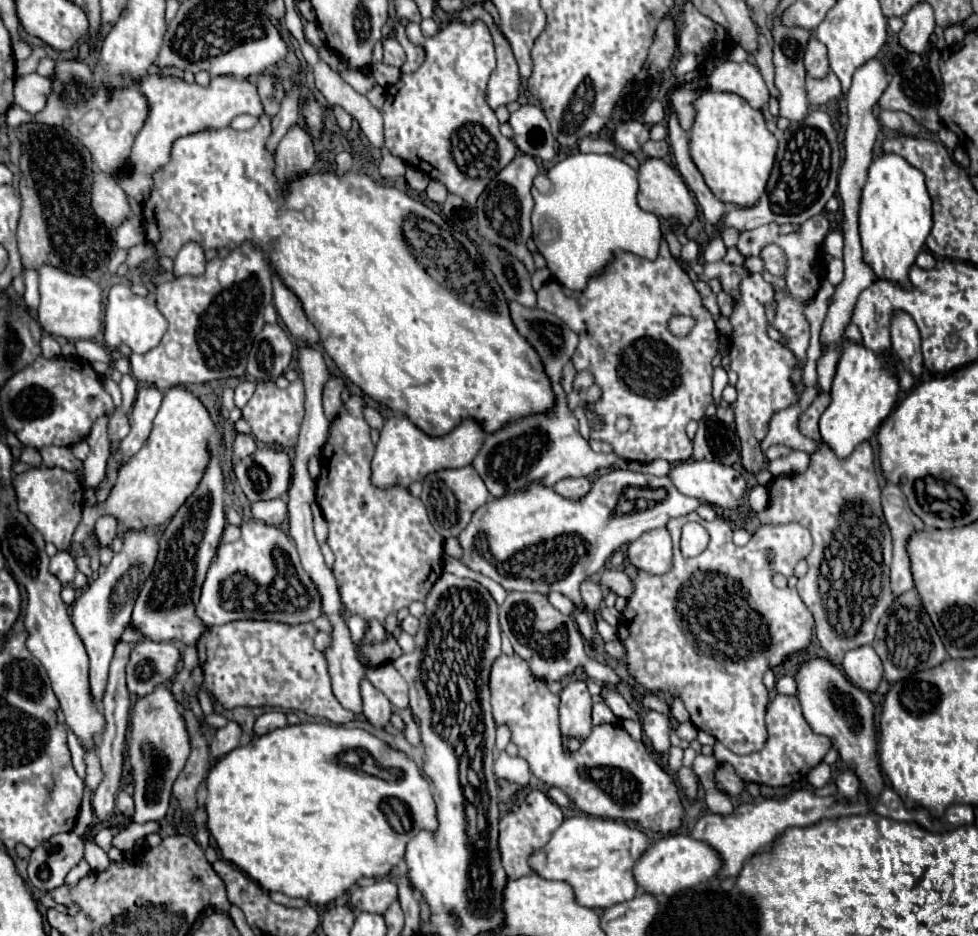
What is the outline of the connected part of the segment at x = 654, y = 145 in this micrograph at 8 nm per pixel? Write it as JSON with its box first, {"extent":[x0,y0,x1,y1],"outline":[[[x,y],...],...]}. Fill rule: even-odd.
{"extent":[643,140,669,158],"outline":[[[647,140],[643,144],[643,154],[647,158],[665,158],[669,156],[669,144],[667,142],[655,142],[655,140]]]}

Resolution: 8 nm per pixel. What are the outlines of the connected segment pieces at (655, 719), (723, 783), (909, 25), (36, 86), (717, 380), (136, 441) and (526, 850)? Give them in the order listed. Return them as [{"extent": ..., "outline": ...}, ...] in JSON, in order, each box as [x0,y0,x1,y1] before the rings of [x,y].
[{"extent":[643,710,671,754],"outline":[[[655,710],[647,712],[647,716],[643,718],[643,732],[649,738],[649,742],[657,754],[665,754],[671,748],[667,716],[663,716]]]},{"extent":[715,764,745,796],"outline":[[[719,764],[717,766],[715,782],[717,782],[717,788],[723,790],[727,796],[739,796],[741,792],[745,792],[745,782],[741,778],[737,778],[731,764]]]},{"extent":[897,2,935,54],"outline":[[[921,2],[913,10],[907,12],[905,26],[897,34],[899,44],[905,50],[913,52],[913,54],[921,54],[927,48],[927,44],[929,44],[929,38],[933,34],[933,28],[935,28],[933,10],[931,10],[929,4]]]},{"extent":[15,72,51,114],"outline":[[[37,72],[19,76],[15,80],[15,104],[27,110],[29,114],[41,112],[47,104],[49,94],[51,94],[51,80],[39,76]]]},{"extent":[713,366,728,406],"outline":[[[718,366],[714,369],[713,373],[713,402],[716,406],[720,406],[722,399],[722,392],[726,385],[728,384],[727,371],[722,367]]]},{"extent":[121,386,163,462],"outline":[[[145,386],[137,390],[137,400],[133,404],[131,412],[131,432],[129,436],[121,442],[121,452],[125,456],[125,462],[145,444],[151,432],[153,418],[161,406],[163,392],[157,390],[155,386]]]},{"extent":[499,790,563,878],"outline":[[[531,790],[525,798],[525,802],[517,808],[517,812],[509,812],[507,816],[501,818],[499,822],[499,850],[503,858],[503,868],[509,878],[523,878],[533,874],[529,866],[529,856],[535,850],[541,850],[549,840],[551,834],[561,826],[563,822],[563,812],[551,798],[541,792],[541,790]]]}]

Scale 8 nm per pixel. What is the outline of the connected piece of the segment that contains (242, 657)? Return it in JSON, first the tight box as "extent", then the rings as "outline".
{"extent":[197,620,355,724],"outline":[[[235,620],[223,626],[209,626],[197,642],[199,662],[203,670],[203,686],[207,692],[215,696],[215,700],[223,708],[237,706],[271,706],[283,710],[301,710],[315,718],[325,718],[333,724],[347,724],[355,714],[345,710],[331,692],[331,678],[327,672],[325,656],[315,650],[313,638],[317,628],[313,624],[287,626],[279,622],[263,622],[263,620]]]}

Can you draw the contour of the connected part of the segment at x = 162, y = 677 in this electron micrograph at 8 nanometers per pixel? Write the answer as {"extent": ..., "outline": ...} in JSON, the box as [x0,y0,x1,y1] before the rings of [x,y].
{"extent":[127,640,181,696],"outline":[[[141,640],[131,650],[131,660],[127,664],[127,688],[131,694],[145,696],[155,690],[155,686],[165,684],[177,672],[181,654],[171,642]]]}

